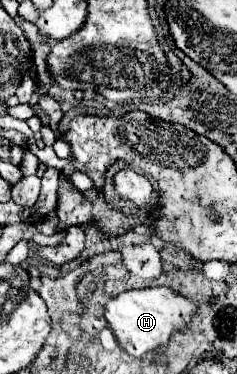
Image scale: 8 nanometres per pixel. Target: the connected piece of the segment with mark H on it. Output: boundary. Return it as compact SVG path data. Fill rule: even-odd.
M147 287L147 289L131 289L123 291L117 297L105 303L105 321L113 329L113 335L119 347L131 357L141 357L149 351L155 351L161 345L167 345L169 337L175 331L181 331L191 321L195 313L195 303L175 293L169 287Z

